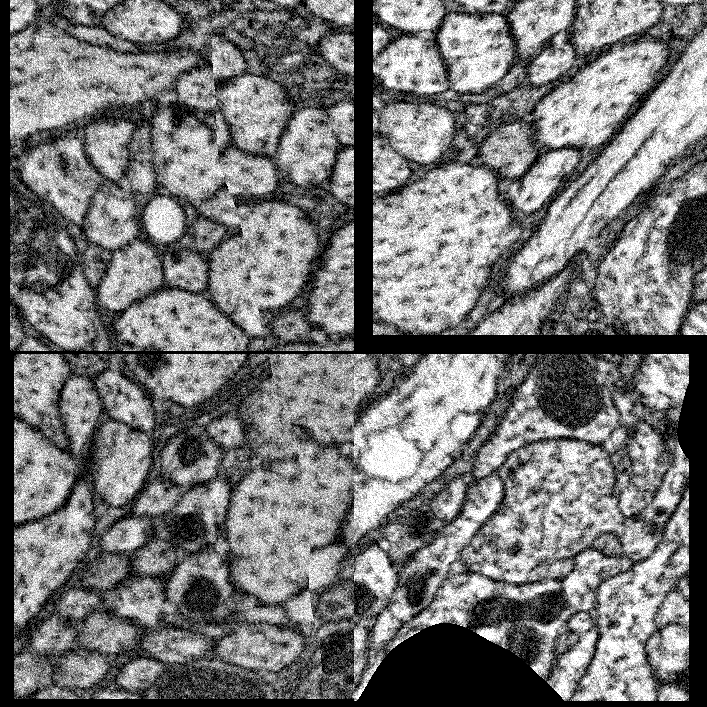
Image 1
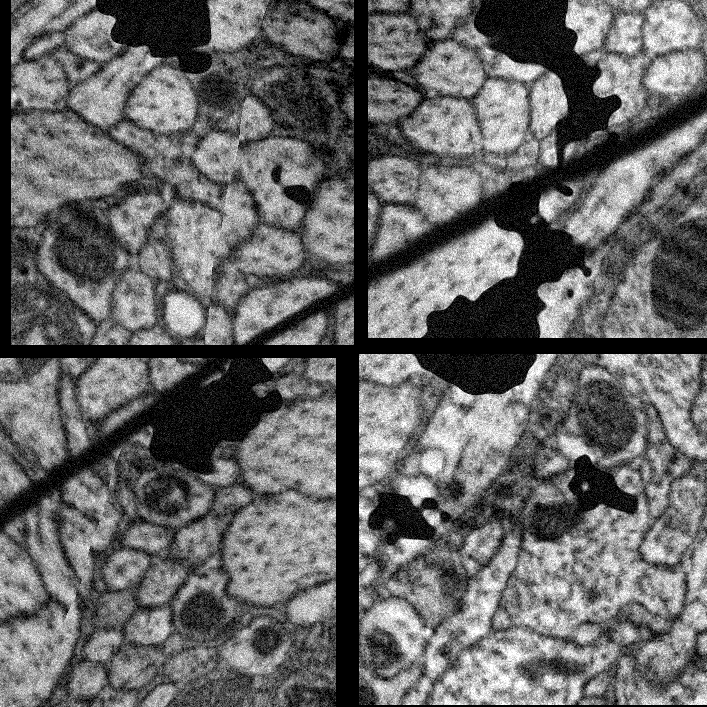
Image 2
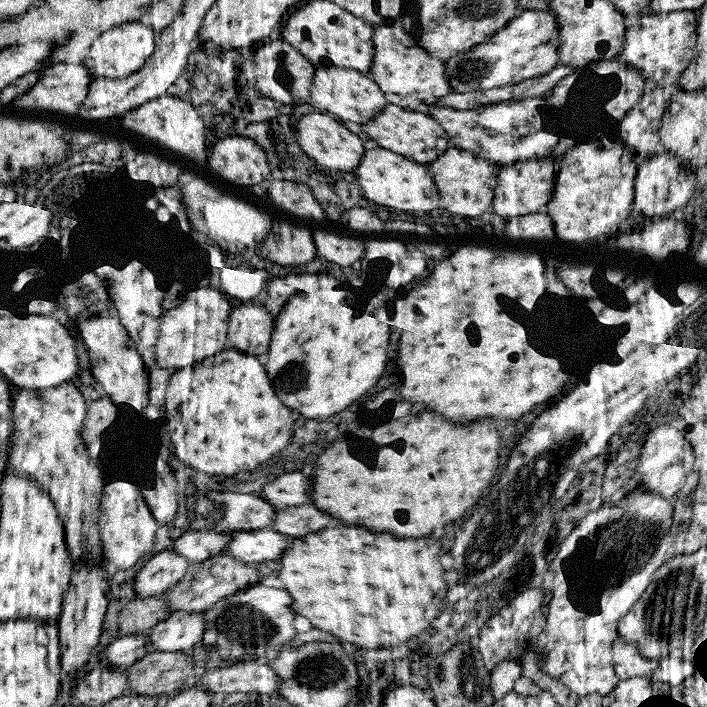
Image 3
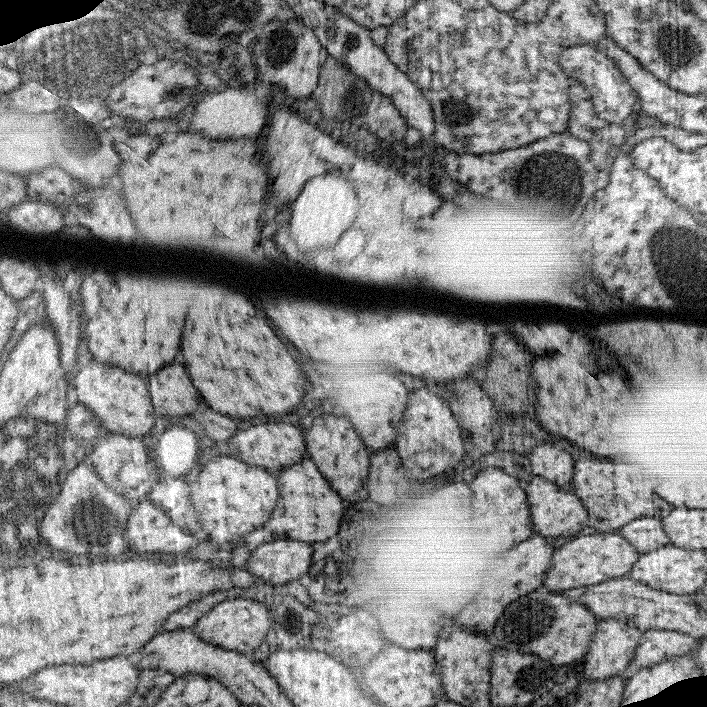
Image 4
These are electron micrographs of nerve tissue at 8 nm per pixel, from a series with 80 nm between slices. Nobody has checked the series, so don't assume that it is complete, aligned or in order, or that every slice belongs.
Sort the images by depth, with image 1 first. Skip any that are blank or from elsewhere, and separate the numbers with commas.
1, 4, 2, 3

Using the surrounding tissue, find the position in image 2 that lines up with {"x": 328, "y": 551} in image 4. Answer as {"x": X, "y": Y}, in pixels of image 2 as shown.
{"x": 289, "y": 124}

